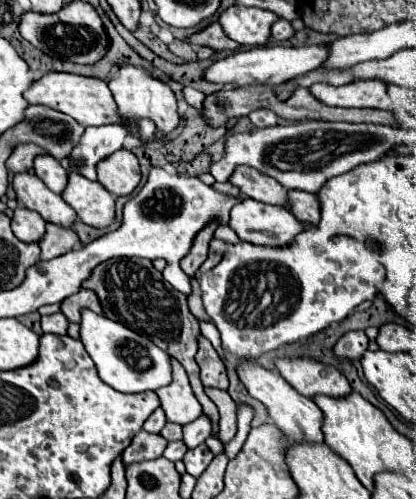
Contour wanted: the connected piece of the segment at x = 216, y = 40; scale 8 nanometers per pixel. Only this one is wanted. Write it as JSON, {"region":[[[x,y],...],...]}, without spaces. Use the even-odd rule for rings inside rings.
{"region":[[[211,22],[207,28],[191,34],[191,38],[187,38],[187,42],[199,44],[199,46],[209,46],[213,50],[237,50],[239,48],[239,44],[235,40],[231,40],[217,22]]]}

